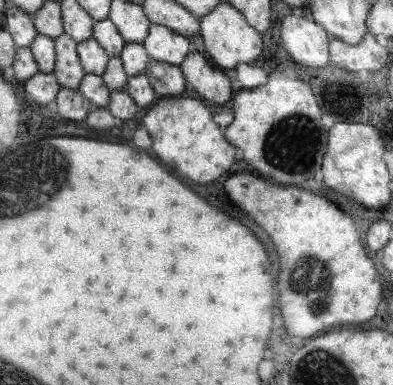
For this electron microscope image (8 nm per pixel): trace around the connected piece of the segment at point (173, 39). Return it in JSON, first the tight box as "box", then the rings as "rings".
{"box":[143,24,190,66],"rings":[[[152,24],[143,46],[152,60],[176,66],[190,53],[190,41],[166,25]]]}

